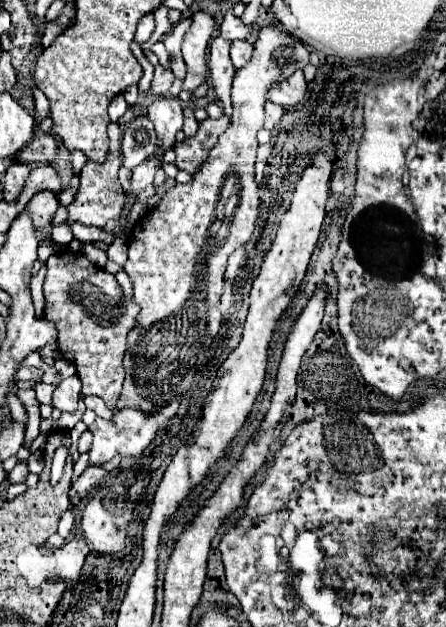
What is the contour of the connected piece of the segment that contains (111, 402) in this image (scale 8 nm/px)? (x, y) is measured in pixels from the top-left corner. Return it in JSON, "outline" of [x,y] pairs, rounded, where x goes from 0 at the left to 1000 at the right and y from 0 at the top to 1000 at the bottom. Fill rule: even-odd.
{"outline":[[[141,400],[110,410],[96,467],[96,506],[128,522],[128,557],[141,573],[168,579],[173,598],[186,611],[186,630],[217,630],[244,652],[258,652],[280,604],[271,582],[285,553],[280,541],[303,522],[312,486],[276,477],[271,455],[253,435],[213,426],[186,404],[164,400]]]}

